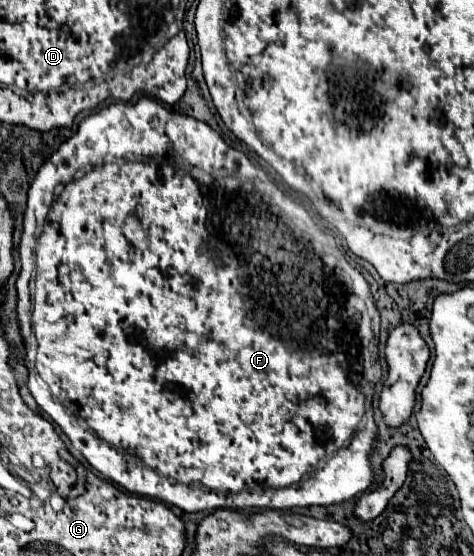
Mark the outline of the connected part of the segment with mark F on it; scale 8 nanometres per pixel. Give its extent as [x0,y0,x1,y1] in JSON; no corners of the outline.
[16,97,380,513]

